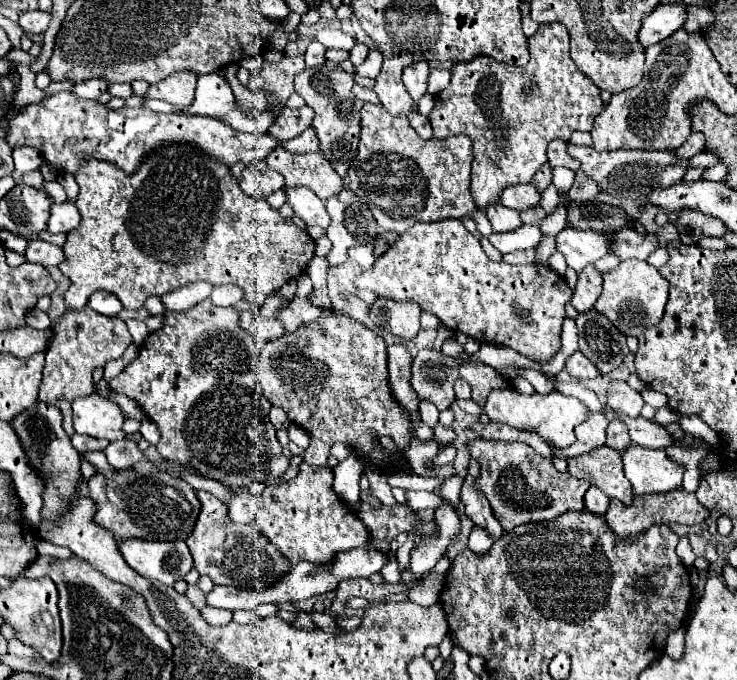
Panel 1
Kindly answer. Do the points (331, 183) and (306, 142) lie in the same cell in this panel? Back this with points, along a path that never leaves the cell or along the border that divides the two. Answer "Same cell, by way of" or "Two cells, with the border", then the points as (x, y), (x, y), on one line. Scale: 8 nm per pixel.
Two cells, with the border (282, 146), (287, 151), (298, 154), (318, 153), (320, 150)

